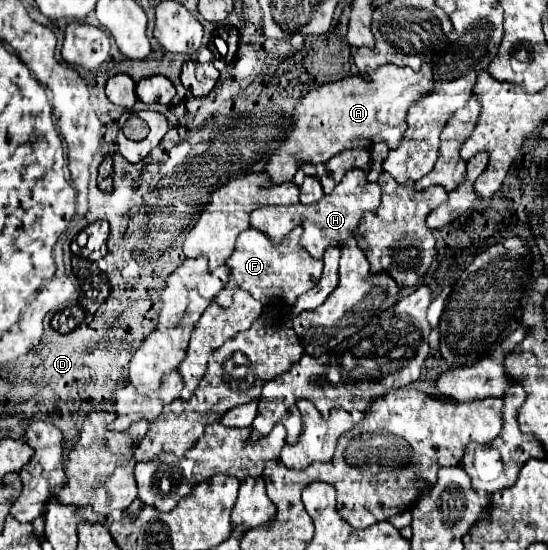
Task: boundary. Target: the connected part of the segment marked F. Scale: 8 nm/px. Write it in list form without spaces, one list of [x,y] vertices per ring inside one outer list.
[[[251,227],[251,229],[243,231],[237,237],[233,255],[225,263],[231,269],[229,281],[227,281],[225,289],[213,301],[217,305],[229,307],[233,301],[235,289],[245,289],[247,293],[251,293],[253,299],[257,299],[267,309],[291,307],[299,295],[307,293],[309,289],[313,289],[317,285],[317,281],[321,279],[321,273],[323,273],[323,261],[313,259],[301,247],[301,243],[299,243],[301,233],[303,233],[303,229],[295,227],[279,245],[271,245],[271,241],[267,241],[267,237],[261,235],[257,229]]]

